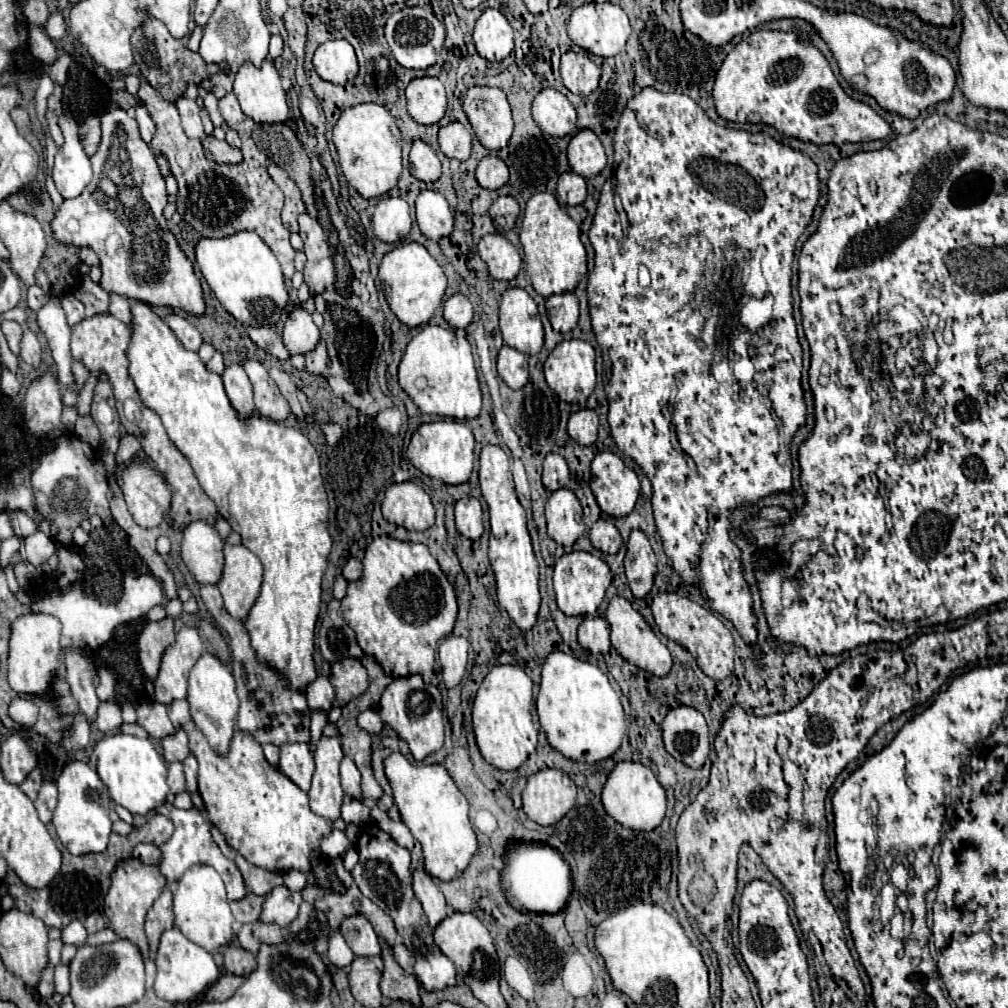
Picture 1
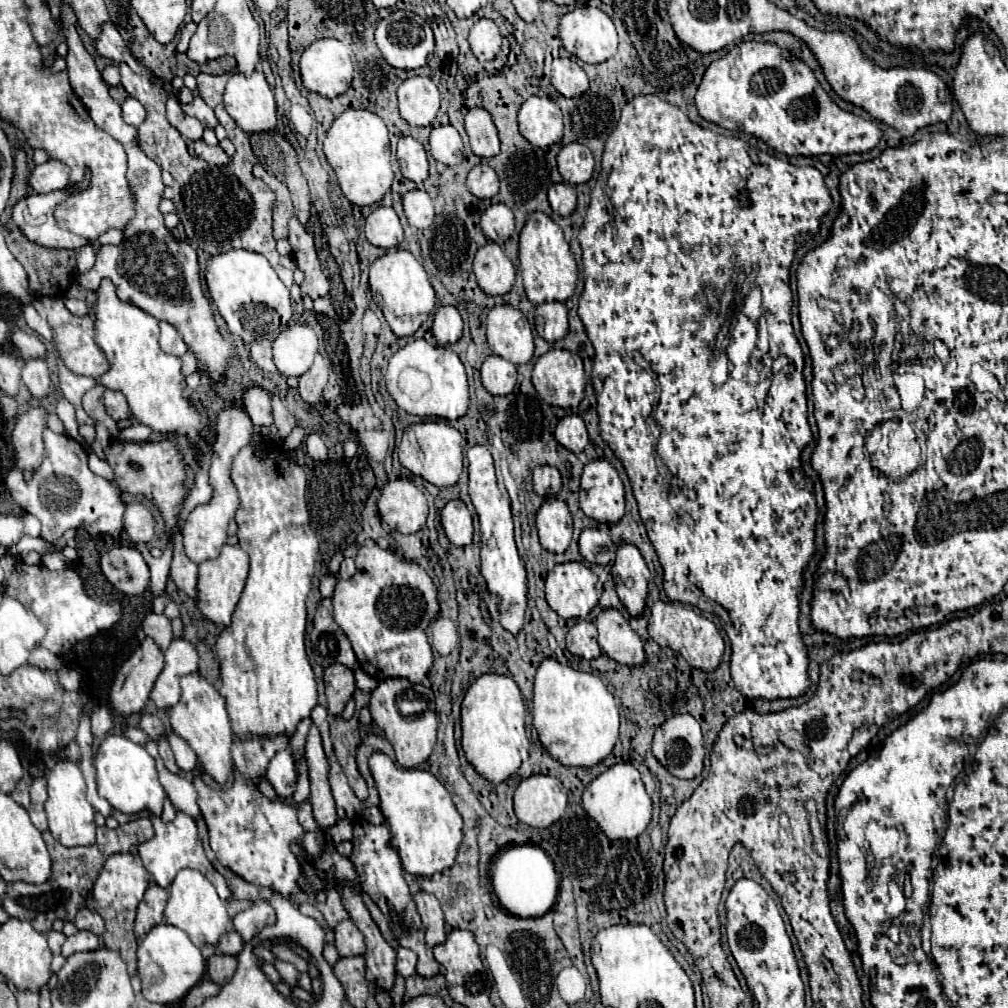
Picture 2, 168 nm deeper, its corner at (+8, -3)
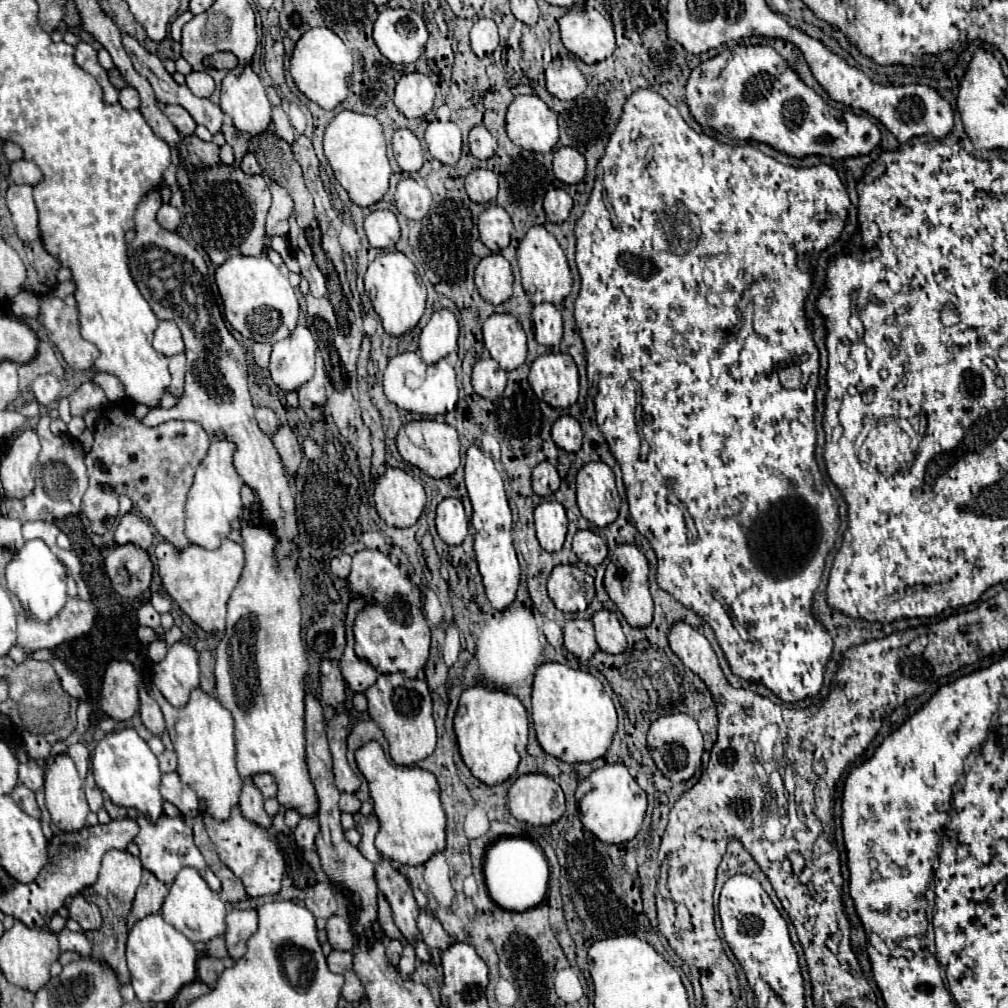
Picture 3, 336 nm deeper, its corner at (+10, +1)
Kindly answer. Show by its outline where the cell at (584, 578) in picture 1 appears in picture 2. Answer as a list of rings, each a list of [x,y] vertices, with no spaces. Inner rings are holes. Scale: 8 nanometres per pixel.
[[[560,563],[546,575],[546,601],[562,619],[586,617],[600,595],[602,581],[584,563]]]

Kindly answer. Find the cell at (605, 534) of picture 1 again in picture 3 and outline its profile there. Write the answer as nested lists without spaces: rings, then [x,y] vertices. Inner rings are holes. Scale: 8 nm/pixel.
[[[578,531],[572,541],[572,551],[586,565],[600,565],[608,555],[604,537],[594,531]]]

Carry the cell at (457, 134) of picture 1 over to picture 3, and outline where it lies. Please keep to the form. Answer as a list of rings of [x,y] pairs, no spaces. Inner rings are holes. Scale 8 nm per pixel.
[[[432,121],[426,127],[426,145],[434,159],[444,165],[456,165],[462,149],[460,127],[452,121]]]

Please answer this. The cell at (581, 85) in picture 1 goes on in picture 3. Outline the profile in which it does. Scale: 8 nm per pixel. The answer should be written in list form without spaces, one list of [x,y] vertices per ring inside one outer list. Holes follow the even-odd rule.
[[[570,57],[550,61],[544,67],[544,71],[546,71],[546,89],[562,101],[576,99],[586,91],[586,79]]]

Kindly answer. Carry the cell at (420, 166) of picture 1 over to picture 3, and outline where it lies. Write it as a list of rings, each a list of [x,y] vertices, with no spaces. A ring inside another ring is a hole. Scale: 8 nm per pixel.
[[[396,129],[396,135],[392,137],[392,149],[396,163],[402,171],[418,173],[422,167],[422,145],[418,137],[410,129]]]

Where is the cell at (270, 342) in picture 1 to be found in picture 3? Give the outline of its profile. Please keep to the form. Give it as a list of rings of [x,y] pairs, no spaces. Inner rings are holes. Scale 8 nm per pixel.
[[[254,343],[252,353],[254,353],[254,361],[260,367],[268,367],[268,359],[270,359],[270,343]]]

